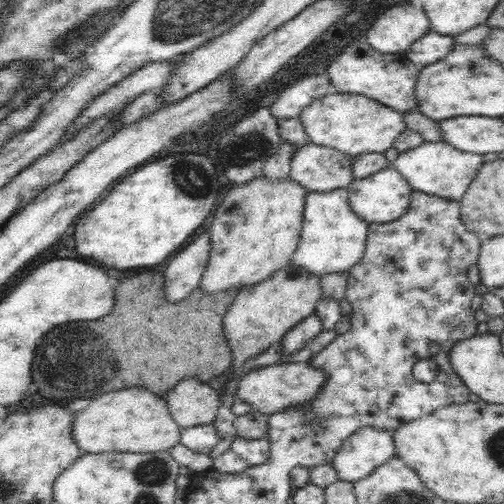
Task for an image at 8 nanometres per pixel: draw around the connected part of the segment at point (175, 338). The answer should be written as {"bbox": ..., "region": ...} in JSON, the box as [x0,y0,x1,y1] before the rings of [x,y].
{"bbox":[30,272,242,398],"region":[[[142,272],[136,276],[130,276],[126,280],[116,280],[116,304],[112,312],[96,322],[66,322],[64,326],[58,326],[44,334],[42,342],[36,348],[30,374],[34,384],[38,386],[40,396],[44,398],[96,398],[102,392],[112,392],[128,386],[144,386],[148,390],[154,390],[154,394],[162,394],[174,384],[178,384],[182,378],[196,378],[201,382],[222,374],[231,366],[231,350],[223,335],[222,318],[228,306],[234,301],[242,288],[230,288],[214,296],[204,294],[202,290],[194,290],[188,298],[182,302],[168,304],[164,300],[164,288],[162,288],[162,274],[150,274]]]}

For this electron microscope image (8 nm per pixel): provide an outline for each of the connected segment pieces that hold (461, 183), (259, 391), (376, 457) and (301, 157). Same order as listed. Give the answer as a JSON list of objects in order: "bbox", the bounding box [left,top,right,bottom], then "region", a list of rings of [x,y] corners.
[{"bbox":[392,141,484,202],"region":[[[425,141],[417,148],[400,153],[392,167],[398,170],[412,190],[459,202],[482,164],[484,160],[480,154],[462,152],[443,142]]]},{"bbox":[235,362,325,416],"region":[[[276,362],[274,365],[249,370],[238,383],[235,400],[248,402],[254,411],[269,416],[290,407],[303,407],[313,401],[315,394],[324,387],[324,383],[325,374],[307,362]]]},{"bbox":[332,426,396,483],"region":[[[364,426],[358,431],[342,443],[332,460],[339,480],[352,483],[362,480],[396,454],[393,441],[395,429]]]},{"bbox":[289,142,354,191],"region":[[[308,142],[292,156],[289,178],[308,191],[347,188],[354,182],[352,156]]]}]

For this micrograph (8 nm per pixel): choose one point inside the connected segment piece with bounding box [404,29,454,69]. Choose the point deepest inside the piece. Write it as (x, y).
(432, 46)

